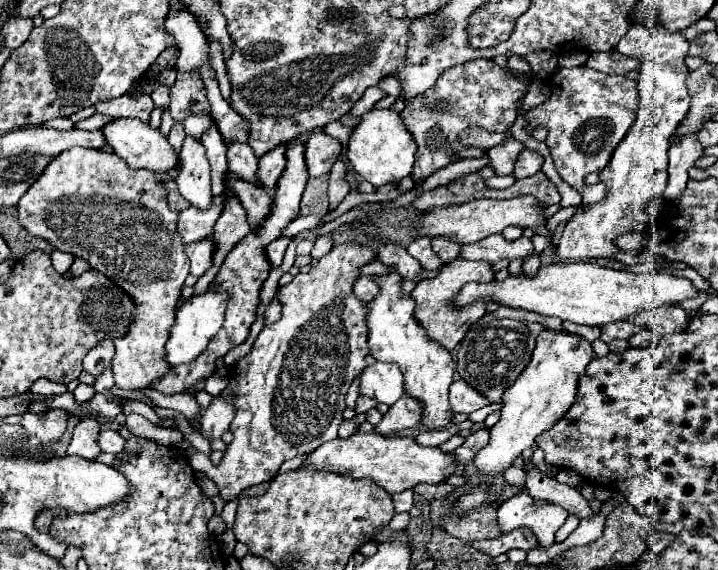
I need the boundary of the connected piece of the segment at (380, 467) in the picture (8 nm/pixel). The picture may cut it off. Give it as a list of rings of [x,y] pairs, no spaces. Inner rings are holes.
[[[354,432],[350,438],[330,440],[324,442],[320,448],[310,452],[300,468],[312,468],[318,472],[334,472],[348,478],[370,478],[372,482],[380,484],[386,492],[396,494],[402,490],[412,488],[416,482],[438,484],[444,482],[456,468],[454,458],[444,454],[440,448],[424,448],[414,438],[402,436],[382,436],[382,434],[366,434]]]

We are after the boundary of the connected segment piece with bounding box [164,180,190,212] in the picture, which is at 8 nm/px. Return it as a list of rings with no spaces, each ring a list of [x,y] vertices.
[[[166,180],[164,182],[164,188],[166,188],[166,192],[168,192],[168,206],[172,208],[172,210],[176,210],[176,212],[182,212],[184,208],[188,208],[190,204],[188,204],[188,200],[184,200],[182,196],[180,196],[180,192],[178,192],[178,186],[176,186],[176,182],[174,180]]]

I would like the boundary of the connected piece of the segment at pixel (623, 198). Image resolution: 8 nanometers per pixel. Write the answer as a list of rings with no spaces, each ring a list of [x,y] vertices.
[[[634,24],[620,38],[616,50],[620,54],[640,58],[642,62],[638,76],[636,120],[616,146],[608,166],[598,172],[600,180],[606,184],[606,196],[596,204],[578,204],[576,214],[568,220],[556,246],[558,262],[612,258],[620,252],[616,246],[618,236],[646,230],[650,224],[648,206],[656,194],[664,194],[668,184],[670,136],[686,118],[690,108],[690,90],[686,86],[690,70],[684,62],[688,54],[688,40],[684,36],[664,28]]]

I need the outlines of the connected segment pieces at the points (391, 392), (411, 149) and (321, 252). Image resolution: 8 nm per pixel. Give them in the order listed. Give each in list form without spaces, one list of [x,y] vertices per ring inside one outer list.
[[[392,362],[366,366],[360,376],[360,394],[392,406],[404,394],[404,374],[400,366]]]
[[[370,110],[362,116],[362,122],[350,134],[348,160],[354,166],[354,170],[374,188],[386,184],[396,186],[412,174],[412,166],[416,160],[416,142],[412,134],[408,134],[408,130],[404,128],[400,114],[392,110]]]
[[[331,234],[320,236],[314,243],[311,251],[311,256],[315,259],[320,259],[330,252],[333,247],[333,238]]]

